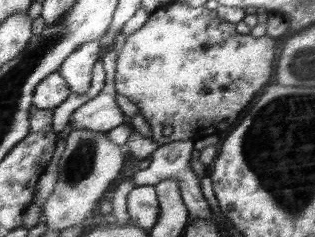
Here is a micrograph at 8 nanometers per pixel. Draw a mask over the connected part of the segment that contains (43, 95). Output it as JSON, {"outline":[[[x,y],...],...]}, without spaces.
{"outline":[[[59,70],[51,74],[51,77],[38,87],[34,104],[39,110],[54,110],[61,106],[73,92],[67,78]]]}

